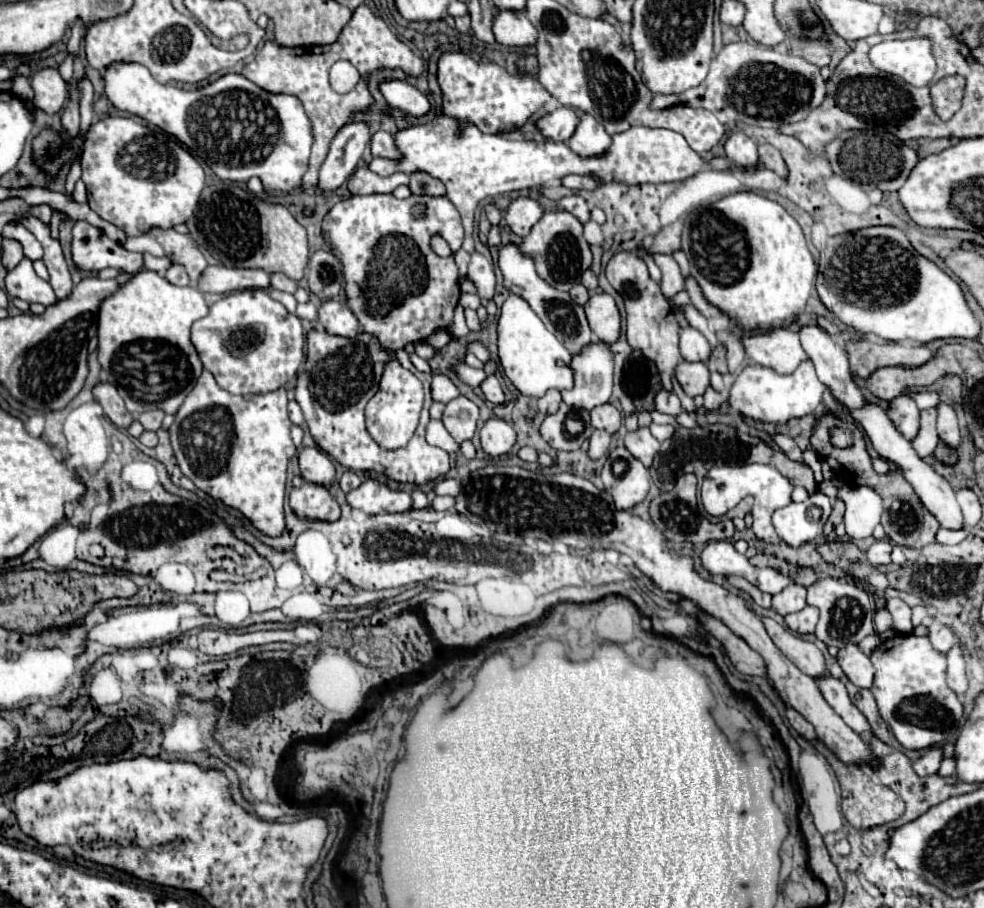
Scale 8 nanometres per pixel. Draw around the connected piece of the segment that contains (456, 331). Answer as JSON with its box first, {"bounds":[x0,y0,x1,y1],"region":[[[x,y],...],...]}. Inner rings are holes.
{"bounds":[451,305,469,337],"region":[[[459,305],[457,309],[455,309],[455,323],[453,323],[453,327],[451,327],[451,333],[453,335],[457,335],[457,337],[465,337],[467,333],[469,333],[469,329],[467,329],[467,325],[465,325],[465,315],[463,315],[463,307]]]}

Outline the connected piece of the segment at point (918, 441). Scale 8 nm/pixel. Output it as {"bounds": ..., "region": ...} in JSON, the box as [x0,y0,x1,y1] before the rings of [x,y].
{"bounds":[911,409,939,457],"region":[[[923,409],[921,411],[919,433],[915,435],[915,439],[911,439],[911,447],[917,451],[919,457],[933,455],[933,451],[939,443],[939,435],[935,431],[935,419],[937,419],[937,409]]]}

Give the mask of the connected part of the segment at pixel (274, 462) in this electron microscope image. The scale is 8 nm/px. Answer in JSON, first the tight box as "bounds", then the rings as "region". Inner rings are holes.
{"bounds":[169,369,297,537],"region":[[[205,369],[181,409],[175,413],[175,421],[169,427],[169,437],[181,473],[191,479],[197,489],[241,511],[263,535],[279,537],[285,531],[283,499],[287,485],[287,465],[297,453],[291,441],[291,425],[293,423],[287,415],[287,391],[283,387],[265,395],[229,395]]]}

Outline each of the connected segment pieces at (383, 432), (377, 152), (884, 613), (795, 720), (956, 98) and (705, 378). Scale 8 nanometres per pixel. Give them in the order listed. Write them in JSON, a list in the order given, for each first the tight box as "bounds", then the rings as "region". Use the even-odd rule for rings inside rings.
[{"bounds":[365,357,423,451],"region":[[[393,357],[385,365],[385,371],[383,371],[383,377],[379,383],[379,391],[371,397],[371,401],[365,407],[367,431],[373,437],[373,441],[387,451],[405,447],[417,429],[421,407],[423,407],[423,385],[421,385],[421,381],[411,371],[403,371],[399,361]]]},{"bounds":[371,131,399,161],"region":[[[377,131],[371,139],[371,151],[373,151],[373,157],[385,157],[385,159],[399,161],[399,149],[395,149],[395,139],[391,133]]]},{"bounds":[873,609,893,633],"region":[[[879,609],[875,613],[875,619],[873,619],[873,629],[875,633],[883,633],[887,629],[893,629],[893,619],[891,619],[891,613],[887,609]]]},{"bounds":[787,707,817,741],"region":[[[787,707],[787,719],[789,719],[791,727],[793,727],[793,729],[803,737],[803,739],[807,739],[807,741],[817,739],[813,725],[811,725],[811,723],[807,723],[807,721],[805,721],[797,711],[793,711],[791,707]]]},{"bounds":[931,77,965,121],"region":[[[945,77],[945,79],[937,81],[935,85],[931,85],[933,107],[935,107],[935,113],[943,121],[951,119],[959,111],[959,105],[963,99],[963,89],[965,89],[963,77]]]},{"bounds":[675,361,709,397],"region":[[[681,361],[677,365],[675,371],[677,381],[681,383],[683,391],[689,397],[697,397],[703,395],[709,387],[709,369],[705,363],[689,363],[689,361]]]}]

